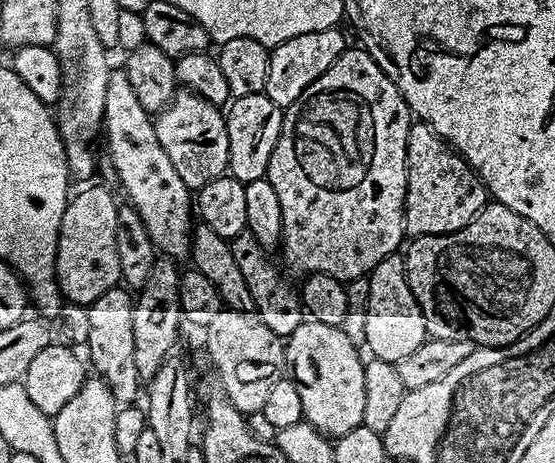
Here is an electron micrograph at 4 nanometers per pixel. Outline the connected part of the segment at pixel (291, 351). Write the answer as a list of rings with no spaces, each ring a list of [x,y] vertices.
[[[303,320],[290,337],[285,339],[286,369],[285,377],[296,384],[296,392],[300,395],[300,408],[303,419],[312,424],[320,433],[331,440],[343,438],[352,428],[362,425],[364,420],[364,368],[366,367],[360,348],[348,340],[341,326],[320,324],[313,320]]]

